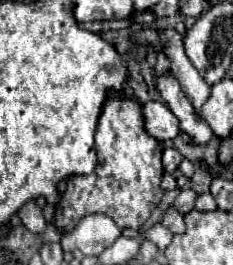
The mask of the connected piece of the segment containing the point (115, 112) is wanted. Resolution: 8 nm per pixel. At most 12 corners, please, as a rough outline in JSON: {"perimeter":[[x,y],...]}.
{"perimeter":[[108,92],[98,164],[68,178],[56,228],[112,216],[140,230],[164,194],[140,102]]}

